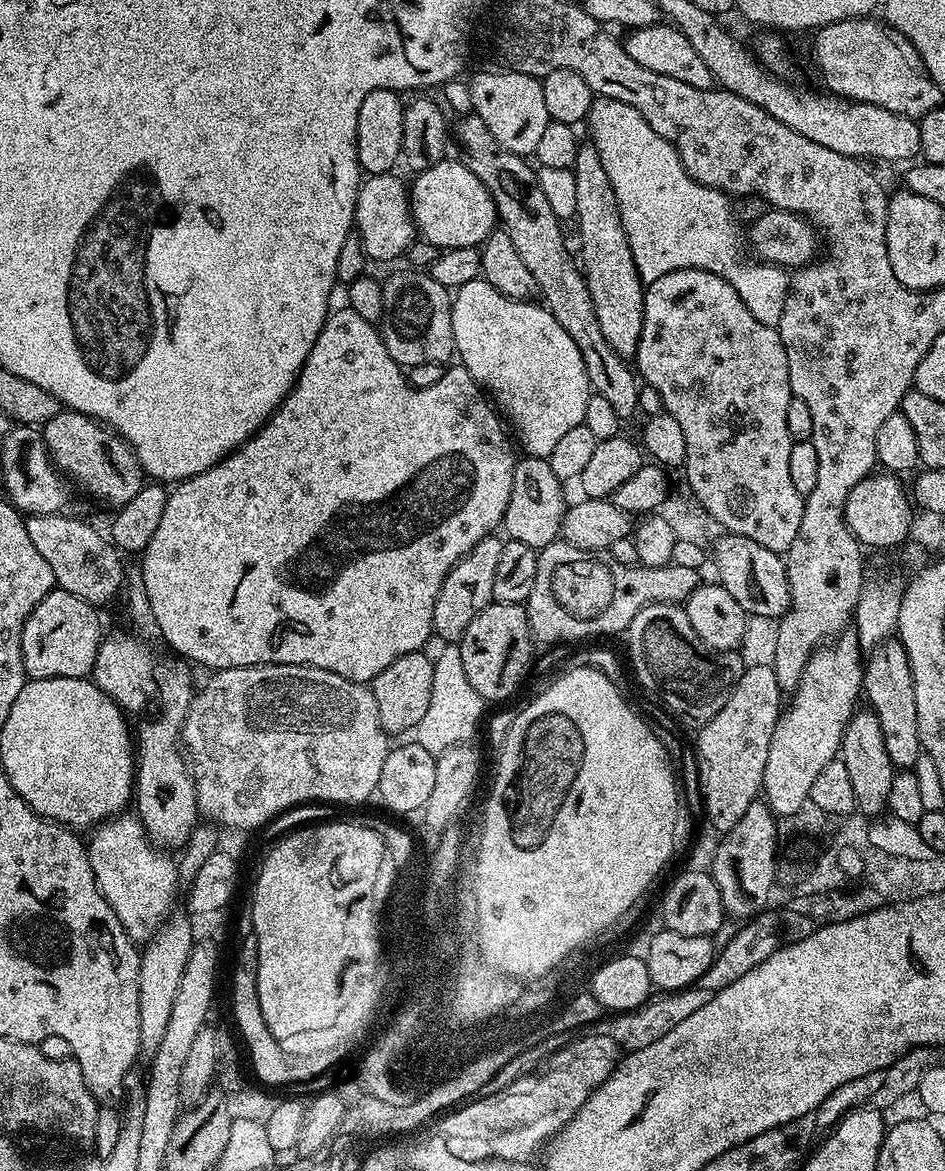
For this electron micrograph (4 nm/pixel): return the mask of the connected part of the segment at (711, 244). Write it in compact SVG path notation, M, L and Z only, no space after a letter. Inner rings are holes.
M601 96L593 99L592 109L588 112L586 127L592 131L590 143L598 150L598 158L602 158L602 166L606 166L606 174L610 174L610 186L614 186L614 194L618 198L618 210L620 211L620 221L624 227L626 238L630 242L630 254L634 254L634 266L638 270L641 280L651 282L662 278L662 274L670 274L679 268L697 268L698 270L706 270L713 272L722 277L726 282L730 282L730 286L734 286L734 290L738 290L738 298L742 298L742 302L746 302L746 310L750 310L750 314L754 314L754 318L758 318L758 322L763 324L779 325L780 315L784 310L784 300L788 297L788 286L790 276L785 269L775 264L765 264L763 262L751 262L752 264L744 264L744 252L746 256L746 236L736 225L736 216L732 213L733 201L728 193L719 192L717 188L711 188L705 184L699 184L694 178L690 178L690 174L682 166L682 162L676 153L676 145L671 140L662 138L652 129L650 122L646 122L646 118L642 118L642 114L638 114L638 110L634 110L634 106L630 106L626 102L618 102L614 98L606 98Z

